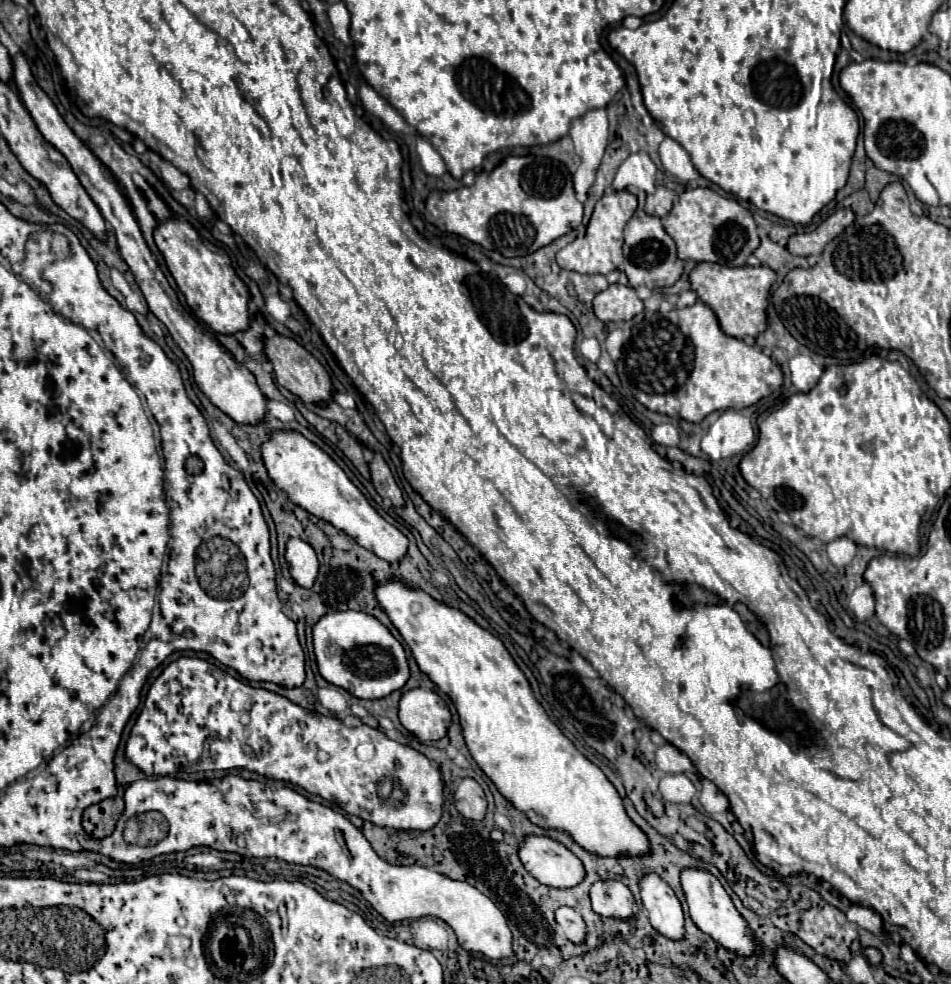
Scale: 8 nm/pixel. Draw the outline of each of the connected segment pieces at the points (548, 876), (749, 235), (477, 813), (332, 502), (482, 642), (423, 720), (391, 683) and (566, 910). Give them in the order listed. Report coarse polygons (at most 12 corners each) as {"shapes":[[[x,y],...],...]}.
{"shapes":[[[525,837],[519,857],[547,887],[571,889],[583,863],[553,839]],[[687,189],[661,219],[677,255],[729,267],[759,247],[749,209]],[[471,777],[461,779],[455,807],[465,819],[481,821],[487,799]],[[263,443],[269,477],[311,515],[385,561],[407,551],[315,443]],[[401,583],[377,601],[537,827],[643,857],[617,789],[501,639]],[[411,689],[399,719],[421,743],[447,735],[451,711],[435,691]],[[373,615],[313,627],[321,677],[383,699],[411,677],[403,645]],[[571,907],[557,909],[555,919],[571,943],[587,937],[583,917]]]}

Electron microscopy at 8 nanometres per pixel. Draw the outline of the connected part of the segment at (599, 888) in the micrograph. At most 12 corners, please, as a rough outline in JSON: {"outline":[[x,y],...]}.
{"outline":[[597,881],[591,905],[603,919],[635,921],[633,893],[621,881]]}

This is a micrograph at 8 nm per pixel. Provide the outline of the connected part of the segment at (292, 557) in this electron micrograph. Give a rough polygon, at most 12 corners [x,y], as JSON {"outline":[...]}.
{"outline":[[289,539],[285,559],[297,585],[311,589],[319,573],[313,547]]}

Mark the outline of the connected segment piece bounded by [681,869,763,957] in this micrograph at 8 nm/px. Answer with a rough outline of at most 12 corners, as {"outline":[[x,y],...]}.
{"outline":[[685,869],[693,923],[727,951],[763,955],[717,877]]}

